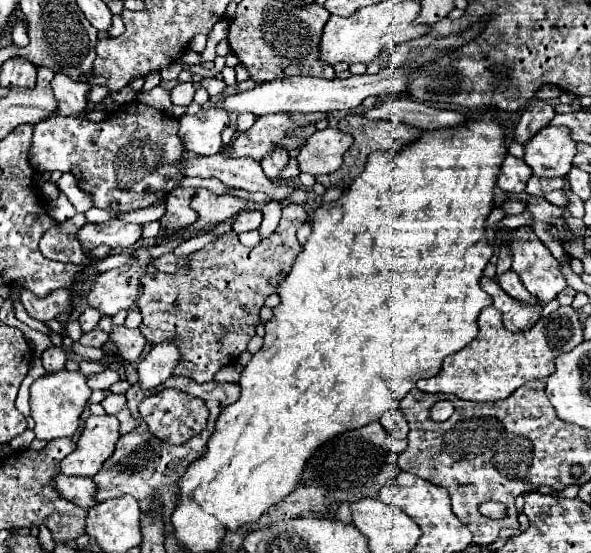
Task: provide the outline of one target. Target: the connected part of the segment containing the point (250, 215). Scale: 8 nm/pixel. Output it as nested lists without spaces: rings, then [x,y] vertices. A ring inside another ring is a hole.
[[[245,210],[241,212],[235,222],[233,222],[233,230],[235,234],[241,234],[241,232],[251,232],[251,230],[259,230],[263,222],[263,214],[261,210]]]

